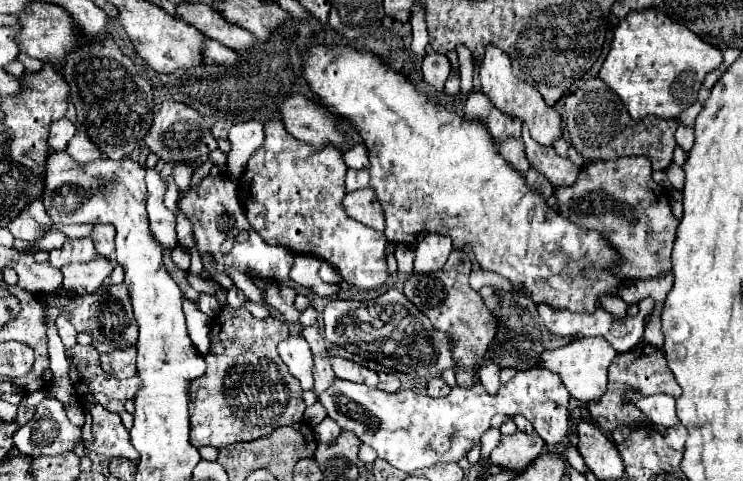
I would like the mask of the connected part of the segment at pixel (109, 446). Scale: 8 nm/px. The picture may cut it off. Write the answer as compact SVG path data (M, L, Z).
M90 406L86 408L86 422L82 426L84 446L92 452L104 454L108 458L126 458L132 464L138 464L140 456L130 444L128 430L124 428L118 414L102 408Z

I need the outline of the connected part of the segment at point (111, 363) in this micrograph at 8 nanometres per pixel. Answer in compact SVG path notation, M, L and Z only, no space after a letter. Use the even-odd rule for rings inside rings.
M126 348L126 350L114 350L100 354L100 366L104 372L108 372L114 378L130 378L136 376L136 348Z

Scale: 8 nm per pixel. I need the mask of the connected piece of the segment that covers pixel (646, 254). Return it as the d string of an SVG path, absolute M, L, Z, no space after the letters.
M648 156L588 162L574 186L556 188L554 194L564 218L588 230L598 230L618 254L622 254L622 266L614 268L616 276L626 280L648 280L672 272L670 252L680 222L672 214L668 194L652 180Z

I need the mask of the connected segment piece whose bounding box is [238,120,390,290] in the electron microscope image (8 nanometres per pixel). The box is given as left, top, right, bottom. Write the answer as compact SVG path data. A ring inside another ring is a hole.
M268 120L264 124L264 144L250 156L246 172L242 174L238 182L238 194L246 212L246 218L256 230L260 230L266 244L284 246L286 250L294 254L310 254L316 256L328 264L332 264L344 282L372 290L386 282L388 268L386 268L386 234L374 232L372 228L362 226L360 222L346 216L342 208L342 198L346 194L344 190L344 176L346 176L346 164L342 160L342 152L332 144L322 144L320 148L310 146L306 142L296 140L284 130L284 124L280 120Z

